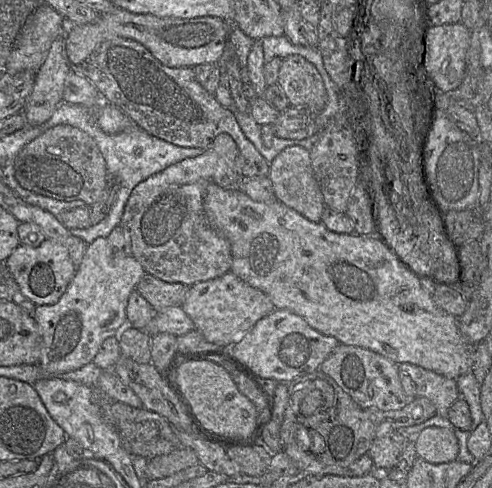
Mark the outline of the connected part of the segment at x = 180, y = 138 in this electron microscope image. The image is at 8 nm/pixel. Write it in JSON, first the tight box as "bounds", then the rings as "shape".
{"bounds":[71,37,270,177],"shape":[[[117,37],[102,42],[81,63],[72,65],[71,71],[87,78],[106,102],[122,110],[135,125],[152,136],[181,147],[207,149],[221,133],[228,134],[238,147],[236,169],[242,177],[263,177],[269,174],[270,164],[242,132],[233,112],[221,106],[215,96],[198,82],[193,67],[172,68],[163,65],[141,43]]]}

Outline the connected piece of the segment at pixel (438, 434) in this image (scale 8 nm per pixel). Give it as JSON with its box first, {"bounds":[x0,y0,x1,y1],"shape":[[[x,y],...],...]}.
{"bounds":[414,426,459,464],"shape":[[[430,426],[425,428],[414,443],[417,457],[432,464],[454,461],[459,452],[455,434],[443,427]]]}

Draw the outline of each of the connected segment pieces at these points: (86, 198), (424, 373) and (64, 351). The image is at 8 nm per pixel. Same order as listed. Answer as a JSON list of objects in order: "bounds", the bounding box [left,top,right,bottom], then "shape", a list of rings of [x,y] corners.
[{"bounds":[14,125,107,206],"shape":[[[57,125],[29,142],[14,160],[14,176],[22,188],[61,201],[81,200],[87,206],[99,201],[107,184],[107,168],[96,142],[84,131]]]},{"bounds":[397,362,460,417],"shape":[[[402,362],[397,365],[399,371],[407,374],[414,382],[416,397],[429,399],[436,408],[436,415],[447,417],[449,406],[460,398],[457,381],[411,363]]]},{"bounds":[33,237,145,376],"shape":[[[98,237],[88,245],[81,264],[59,301],[54,305],[36,306],[33,318],[39,326],[42,339],[38,365],[43,376],[54,376],[77,370],[93,361],[102,342],[113,337],[126,322],[128,298],[145,273],[143,267],[132,255],[125,255],[114,250],[105,237]]]}]

